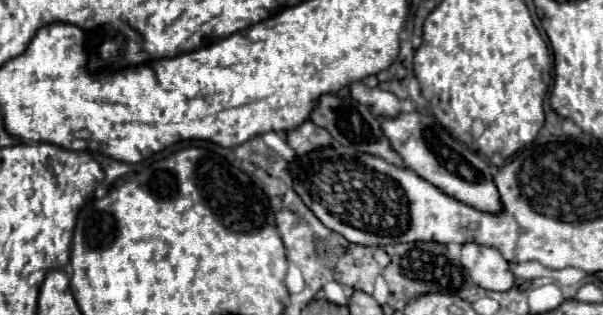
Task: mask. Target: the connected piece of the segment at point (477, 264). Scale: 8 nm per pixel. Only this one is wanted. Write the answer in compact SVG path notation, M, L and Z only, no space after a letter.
M465 243L461 247L461 265L483 289L507 291L513 287L513 273L509 269L509 263L495 247Z

